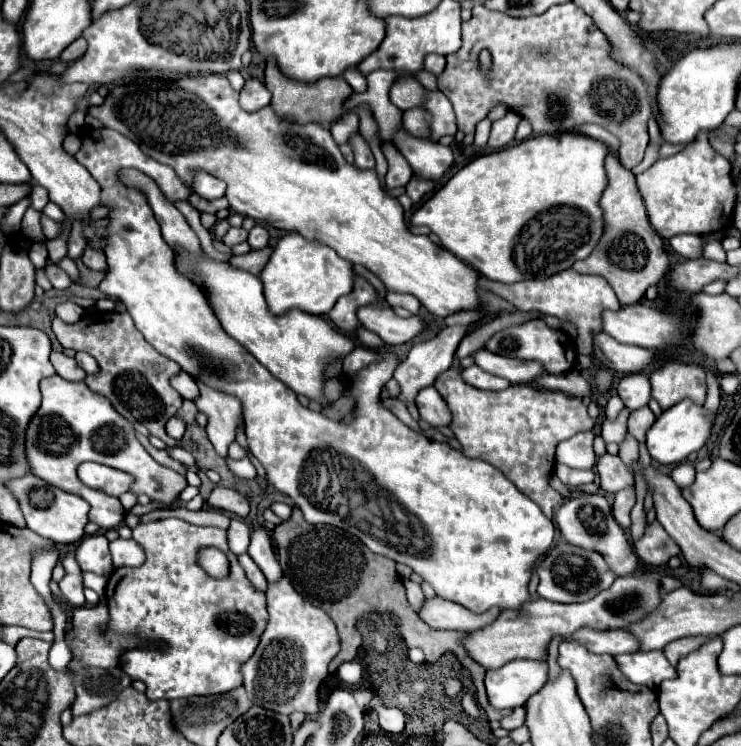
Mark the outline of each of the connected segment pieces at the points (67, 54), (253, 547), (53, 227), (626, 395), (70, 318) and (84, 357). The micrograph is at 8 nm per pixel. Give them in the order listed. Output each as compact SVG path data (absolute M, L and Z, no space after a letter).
M77 38L73 44L69 44L69 46L61 52L59 60L63 60L63 62L75 62L77 58L81 58L81 56L85 54L85 50L87 50L87 40L85 40L85 38Z
M253 528L251 544L249 544L249 556L257 562L257 566L263 570L267 582L277 582L281 578L281 566L275 558L271 536L265 528Z
M44 214L41 216L41 225L43 233L48 240L57 237L61 232L63 232L63 224L61 224L61 222L56 222L47 218Z
M637 372L637 374L627 374L619 386L617 386L617 394L623 398L625 406L629 410L637 410L649 404L651 400L651 382L645 374Z
M67 300L67 302L61 302L61 304L55 306L55 316L61 318L63 322L67 322L67 324L73 324L83 316L83 308L79 304Z
M77 352L77 362L79 362L79 366L87 372L87 374L95 374L97 372L97 362L95 362L95 358L91 356L91 354L87 354L87 352Z

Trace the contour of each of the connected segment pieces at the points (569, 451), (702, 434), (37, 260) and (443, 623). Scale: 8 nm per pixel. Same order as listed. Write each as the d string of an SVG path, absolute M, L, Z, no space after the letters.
M579 432L573 438L559 442L557 462L569 468L591 470L597 462L597 456L593 452L593 438L595 438L593 432Z
M685 398L679 404L675 404L669 410L665 410L655 420L655 424L647 432L647 442L645 444L647 444L647 450L649 450L653 460L657 460L661 464L679 464L691 452L697 452L697 450L701 450L707 444L707 440L711 438L711 430L713 430L711 412L705 410L705 406L699 406L693 400Z
M33 244L31 246L31 262L37 268L43 268L47 264L47 248L43 244Z
M443 598L425 600L425 606L419 612L419 616L431 628L463 630L463 632L481 630L481 628L489 626L491 622L495 622L499 614L501 614L501 608L491 608L487 612L483 612L483 614L475 614L475 612L467 610L465 606L449 602L449 600L443 600Z

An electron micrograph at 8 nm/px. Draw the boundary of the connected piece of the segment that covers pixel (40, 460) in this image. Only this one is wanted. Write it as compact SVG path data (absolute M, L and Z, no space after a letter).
M59 374L41 380L40 391L41 406L31 418L25 436L25 448L27 448L25 454L27 454L29 472L39 476L51 486L57 486L65 492L77 494L83 500L87 500L91 504L89 522L95 522L105 530L117 528L125 518L125 510L121 504L111 504L111 496L119 497L129 488L133 494L147 494L151 500L161 500L161 502L171 502L183 492L187 480L181 474L157 464L149 456L149 452L137 440L133 424L127 418L123 418L113 408L113 404L107 402L105 396L91 392L85 382L69 382Z

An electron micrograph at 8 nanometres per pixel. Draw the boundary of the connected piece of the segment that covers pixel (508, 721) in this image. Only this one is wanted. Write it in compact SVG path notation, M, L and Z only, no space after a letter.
M525 706L515 708L509 716L505 716L505 718L501 720L501 726L503 726L503 728L507 728L507 730L519 728L519 726L523 726L523 724L525 724Z

